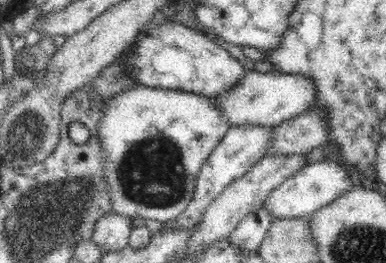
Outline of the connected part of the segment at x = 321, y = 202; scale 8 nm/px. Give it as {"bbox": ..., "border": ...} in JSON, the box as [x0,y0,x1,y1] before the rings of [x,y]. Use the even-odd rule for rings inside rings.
{"bbox":[264,159,354,220],"border":[[[324,159],[305,165],[272,190],[264,204],[266,210],[276,220],[312,217],[322,207],[332,203],[340,194],[354,187],[346,170],[346,166],[342,162],[336,162],[336,159]]]}

